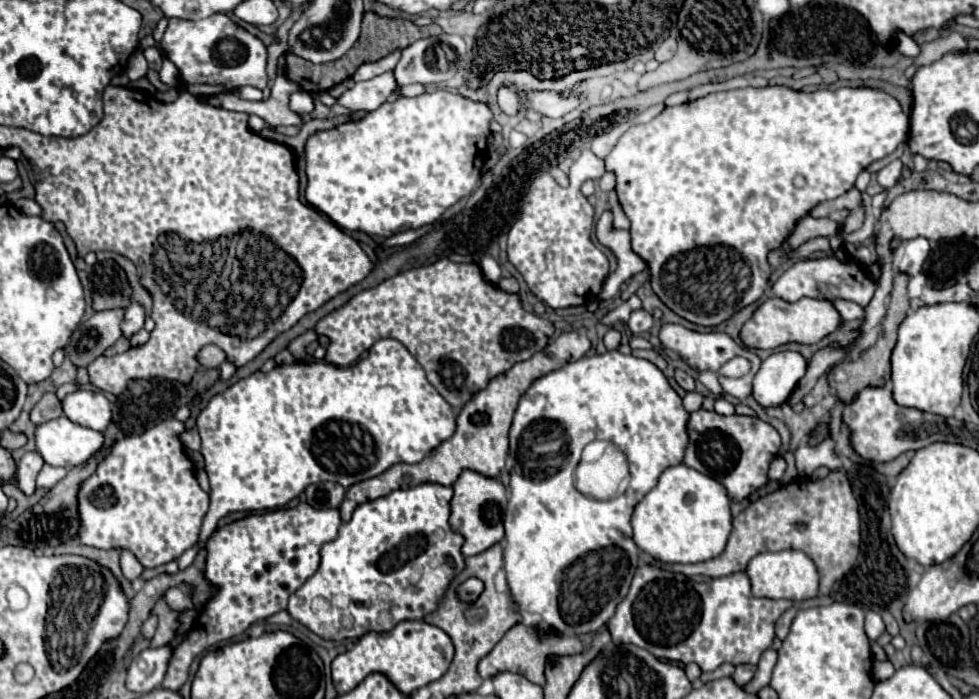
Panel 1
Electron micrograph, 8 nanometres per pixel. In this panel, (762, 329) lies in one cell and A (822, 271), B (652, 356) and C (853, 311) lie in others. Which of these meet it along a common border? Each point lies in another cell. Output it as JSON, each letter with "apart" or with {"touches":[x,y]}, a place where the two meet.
{"A":{"touches":[801,297]},"B":"apart","C":{"touches":[837,310]}}

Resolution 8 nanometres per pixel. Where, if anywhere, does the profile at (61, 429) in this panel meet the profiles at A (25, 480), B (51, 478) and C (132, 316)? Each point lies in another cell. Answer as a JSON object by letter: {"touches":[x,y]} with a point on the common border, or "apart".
{"A":{"touches":[40,455]},"B":{"touches":[56,465]},"C":"apart"}

